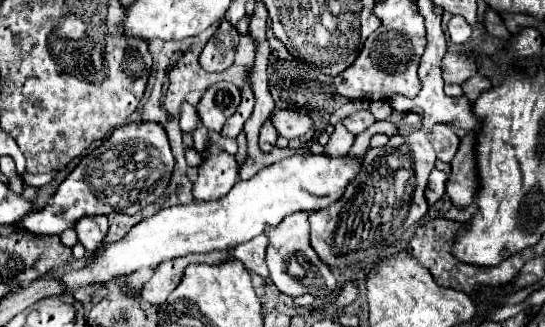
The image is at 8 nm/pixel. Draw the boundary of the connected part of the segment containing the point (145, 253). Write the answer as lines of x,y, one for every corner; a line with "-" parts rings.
294,154
280,162
274,162
254,174
250,180
238,180
234,188
214,202
192,202
186,206
170,206
154,216
136,224
120,242
102,248
88,266
82,270
70,272
62,282
70,288
92,288
100,282
106,282
114,276
130,274
140,268
158,266
166,260
186,256
192,252
210,252
236,248
242,242
248,242
268,226
278,226
292,212
318,212
326,206
332,206
342,198
346,186
354,180
354,174
362,168
362,158
344,154
330,158
326,154
300,156

